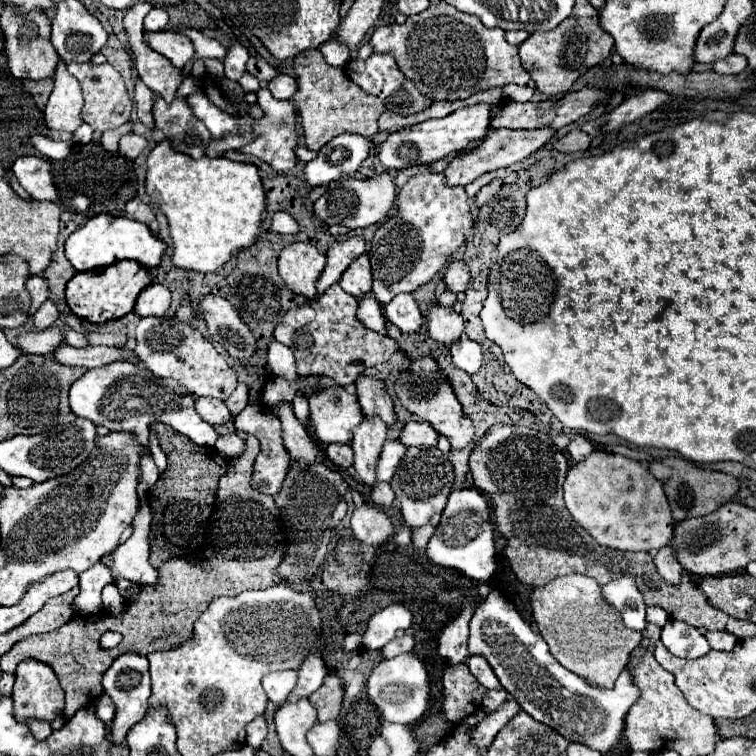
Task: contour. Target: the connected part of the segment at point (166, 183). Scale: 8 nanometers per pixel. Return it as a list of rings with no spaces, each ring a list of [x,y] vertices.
[[[165,139],[147,155],[145,189],[163,215],[169,219],[173,241],[171,263],[201,273],[217,271],[229,255],[253,245],[265,211],[265,191],[257,165],[237,163],[225,157],[191,159],[179,153]]]

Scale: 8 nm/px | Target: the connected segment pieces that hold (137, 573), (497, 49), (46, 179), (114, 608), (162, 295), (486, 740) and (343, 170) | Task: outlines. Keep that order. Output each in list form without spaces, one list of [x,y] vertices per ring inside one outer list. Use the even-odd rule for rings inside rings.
[[[141,505],[135,521],[133,535],[121,543],[107,559],[107,567],[113,579],[129,579],[139,585],[153,585],[157,581],[155,567],[149,563],[149,525],[151,511],[147,505]]]
[[[445,1],[429,5],[423,13],[411,15],[405,23],[381,25],[369,39],[373,53],[391,53],[401,73],[431,101],[463,101],[477,91],[505,87],[509,83],[527,85],[531,75],[519,61],[519,47],[505,41],[503,29],[487,29],[475,15],[467,15]]]
[[[35,155],[29,157],[19,157],[11,165],[13,175],[19,179],[21,187],[33,197],[33,199],[45,199],[45,201],[59,201],[53,175],[51,175],[51,165]]]
[[[115,583],[107,585],[107,587],[102,590],[101,599],[106,611],[111,611],[113,615],[123,613],[123,609],[125,609],[125,599],[121,597],[119,589],[115,587]]]
[[[151,283],[147,289],[143,289],[137,297],[133,313],[139,317],[163,317],[171,305],[171,291],[165,285]]]
[[[515,699],[505,701],[497,711],[487,713],[487,717],[483,721],[479,721],[475,725],[475,733],[473,733],[473,743],[477,747],[489,747],[495,739],[495,735],[521,711],[521,707],[517,705]]]
[[[337,135],[323,149],[319,149],[313,161],[305,165],[305,181],[311,187],[325,187],[331,181],[339,181],[357,173],[361,163],[369,157],[371,145],[371,139],[361,135]]]

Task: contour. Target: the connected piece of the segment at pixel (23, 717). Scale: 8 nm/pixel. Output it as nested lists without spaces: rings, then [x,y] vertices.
[[[25,659],[17,665],[15,671],[15,687],[13,687],[13,703],[15,703],[15,719],[25,723],[27,719],[45,719],[53,721],[63,711],[63,689],[59,687],[59,681],[55,673],[49,669],[49,665],[37,661],[37,659]]]

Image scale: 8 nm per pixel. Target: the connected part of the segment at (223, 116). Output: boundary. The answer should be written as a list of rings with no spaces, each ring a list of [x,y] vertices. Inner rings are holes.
[[[193,93],[187,97],[187,101],[193,107],[195,117],[199,117],[205,123],[205,127],[215,139],[223,139],[239,129],[239,117],[233,117],[227,111],[213,105],[205,93]]]

